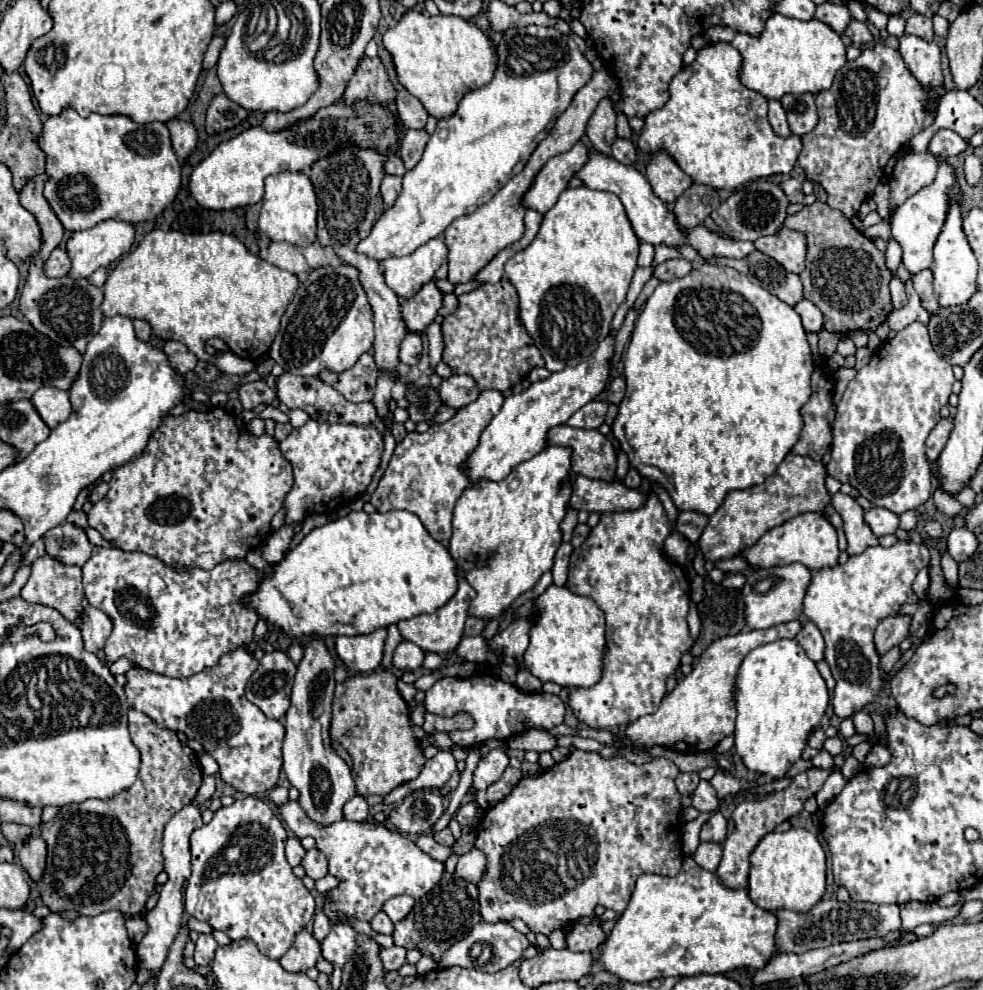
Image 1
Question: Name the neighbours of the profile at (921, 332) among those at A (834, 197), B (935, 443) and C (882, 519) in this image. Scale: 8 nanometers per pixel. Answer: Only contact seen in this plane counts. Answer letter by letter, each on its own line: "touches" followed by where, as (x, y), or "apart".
A: apart
B: touches (925, 441)
C: touches (887, 510)

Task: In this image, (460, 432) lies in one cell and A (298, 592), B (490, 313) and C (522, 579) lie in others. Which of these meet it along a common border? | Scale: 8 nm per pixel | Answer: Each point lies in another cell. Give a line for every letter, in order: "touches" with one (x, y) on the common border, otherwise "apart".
A: touches (419, 520)
B: touches (492, 389)
C: touches (453, 511)

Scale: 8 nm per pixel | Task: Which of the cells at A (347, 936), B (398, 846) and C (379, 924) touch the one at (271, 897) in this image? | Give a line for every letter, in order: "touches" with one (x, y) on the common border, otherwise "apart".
A: apart
B: touches (281, 820)
C: apart

